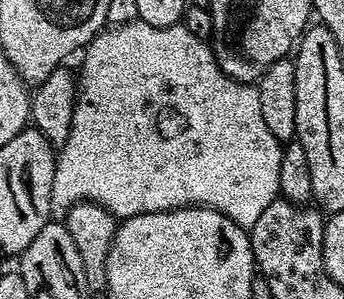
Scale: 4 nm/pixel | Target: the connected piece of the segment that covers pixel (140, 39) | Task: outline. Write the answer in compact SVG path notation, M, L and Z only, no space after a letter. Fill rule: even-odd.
M135 20L133 22L113 25L105 28L88 43L83 51L84 63L78 69L78 97L74 108L74 120L70 128L68 142L59 151L56 159L56 171L53 178L51 213L56 216L67 216L76 202L97 202L106 208L117 220L133 218L146 212L166 212L183 206L209 206L211 210L222 212L234 224L250 228L270 208L270 204L281 193L280 165L284 162L285 147L266 128L266 119L262 116L262 100L258 100L258 89L247 82L235 82L216 63L207 41L198 39L188 32L183 24L170 28L154 28L150 24Z

